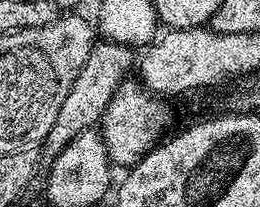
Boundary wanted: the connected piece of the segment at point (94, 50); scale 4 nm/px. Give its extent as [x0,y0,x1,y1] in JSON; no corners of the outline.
[41,40,137,160]

